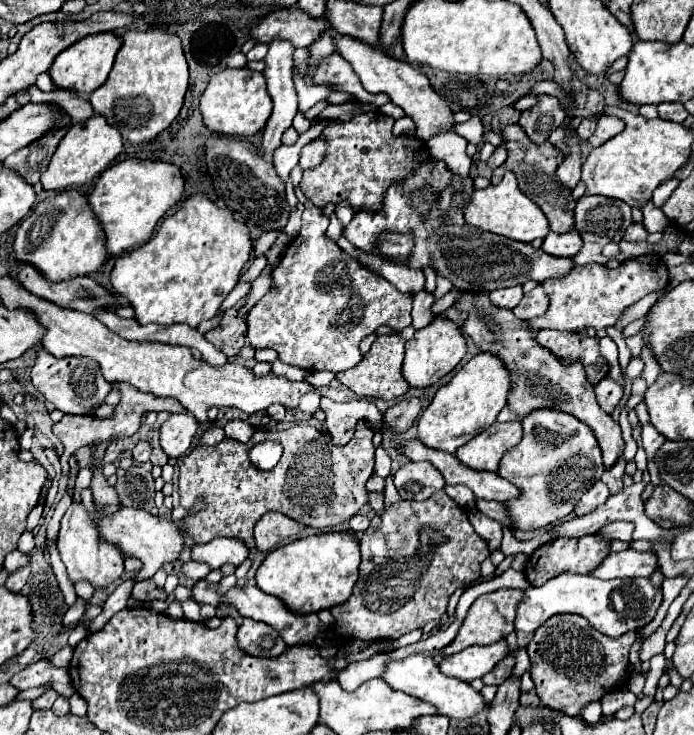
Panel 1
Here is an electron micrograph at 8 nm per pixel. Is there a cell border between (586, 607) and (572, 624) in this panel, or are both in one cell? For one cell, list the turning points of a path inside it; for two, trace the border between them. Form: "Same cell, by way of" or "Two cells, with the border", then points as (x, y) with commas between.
Two cells, with the border (534, 634), (545, 621), (548, 621), (555, 615), (565, 613), (584, 617), (597, 631), (604, 633), (607, 637), (617, 638), (629, 631), (637, 631)

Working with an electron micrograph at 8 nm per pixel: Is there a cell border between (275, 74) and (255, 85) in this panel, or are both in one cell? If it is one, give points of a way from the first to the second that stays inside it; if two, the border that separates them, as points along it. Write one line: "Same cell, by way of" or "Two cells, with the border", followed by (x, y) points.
Two cells, with the border (262, 72), (265, 74), (267, 91), (273, 102), (273, 110), (270, 112), (269, 120), (266, 120), (266, 125), (265, 128), (262, 128), (262, 132)

